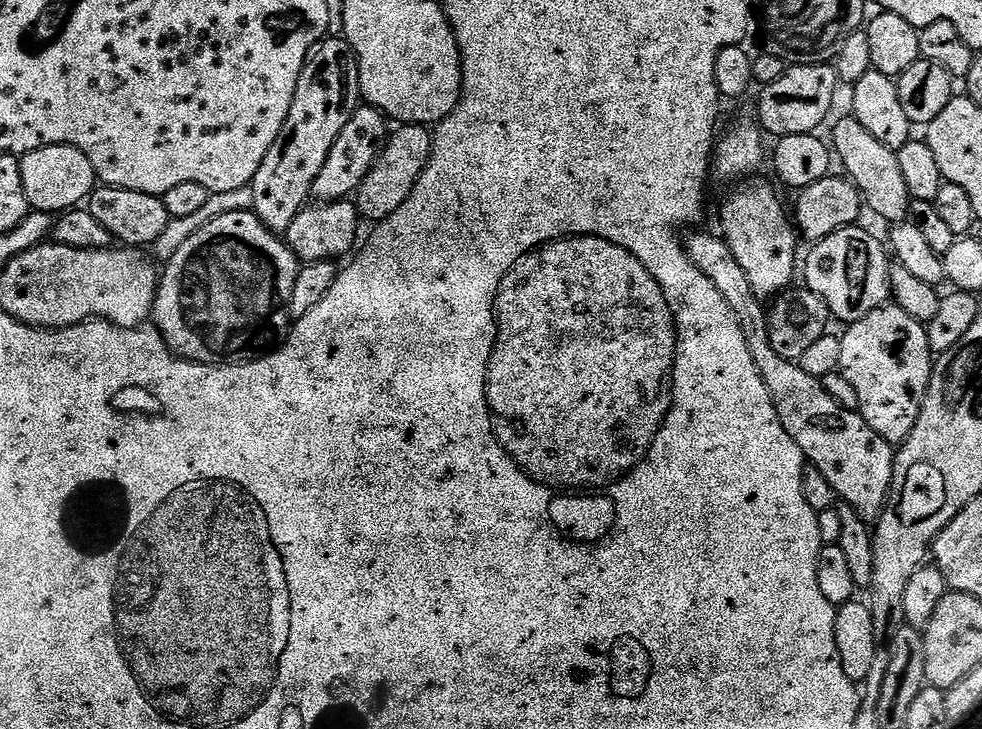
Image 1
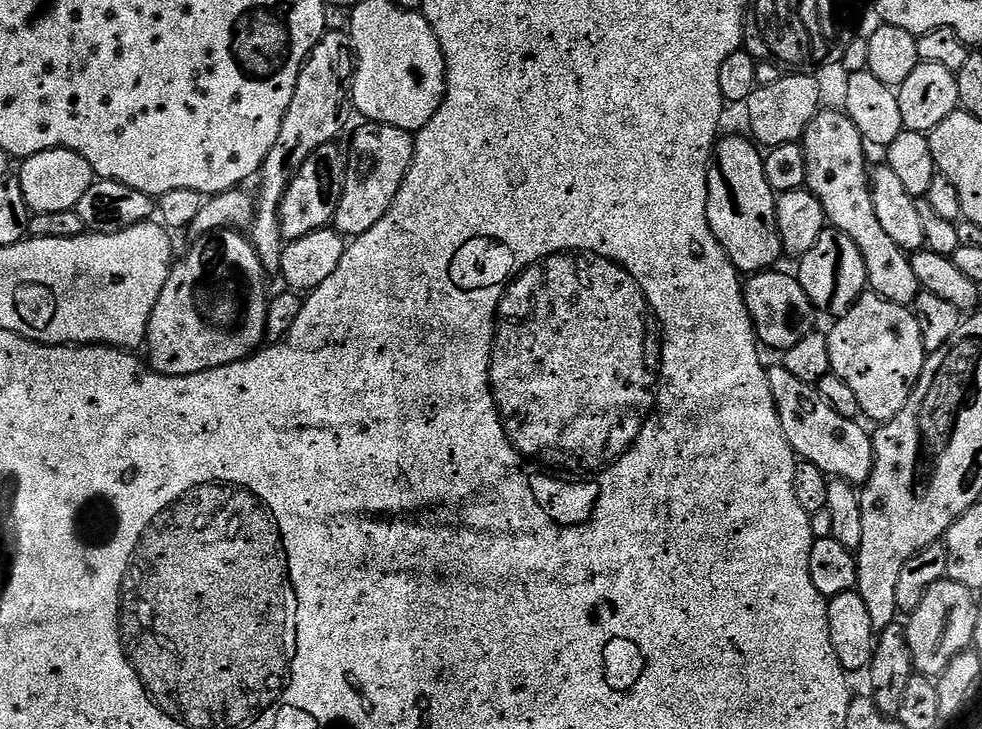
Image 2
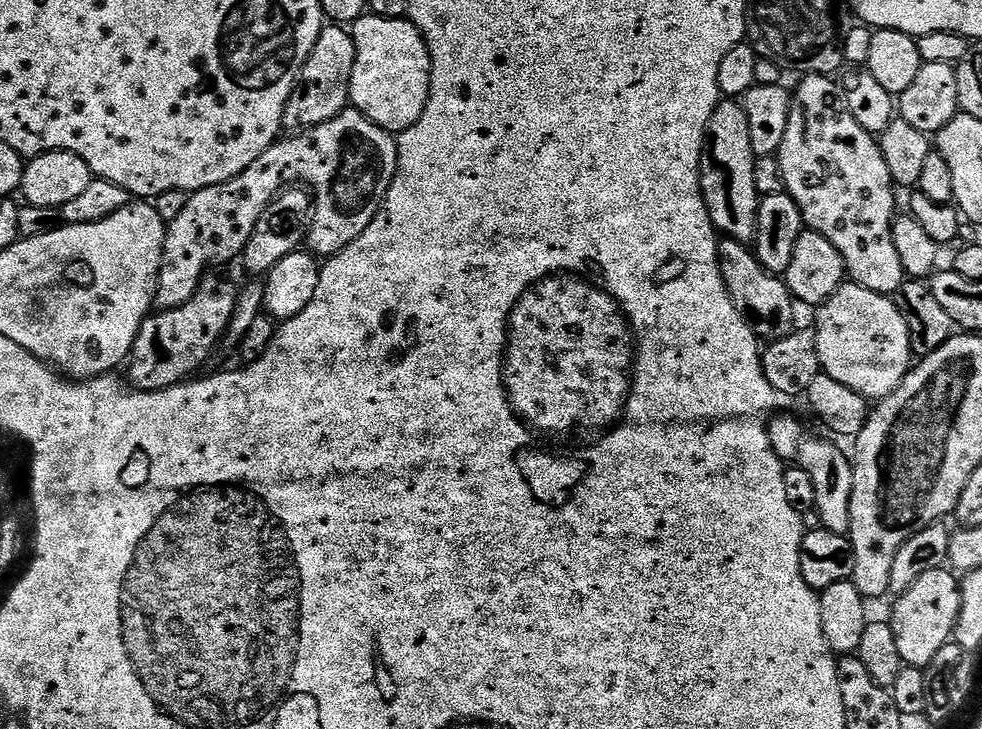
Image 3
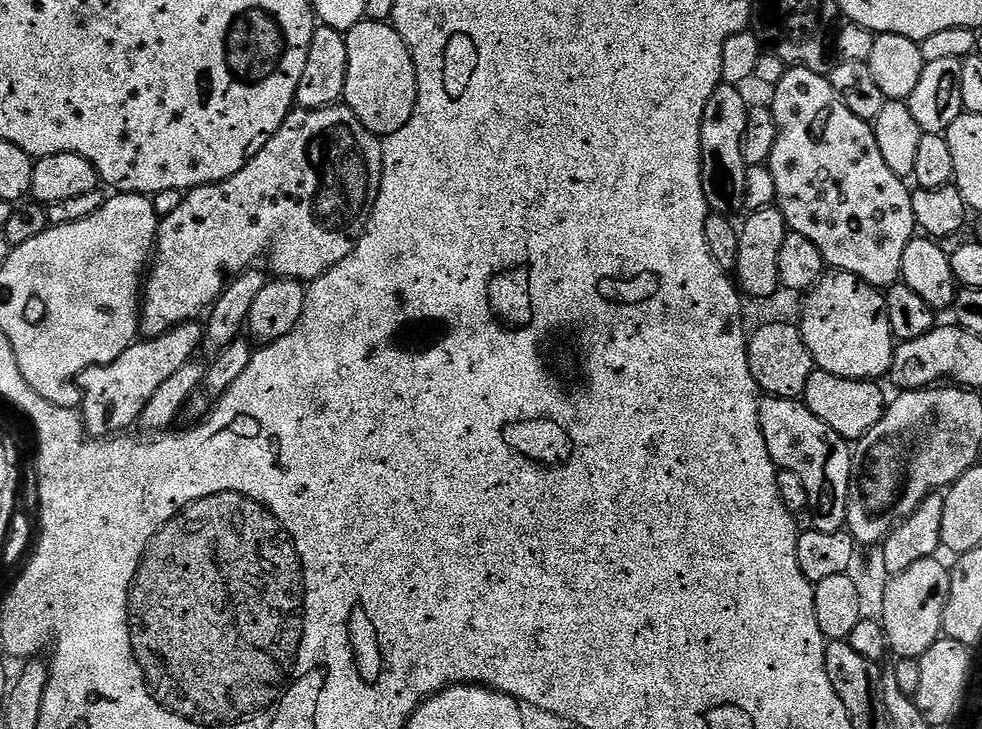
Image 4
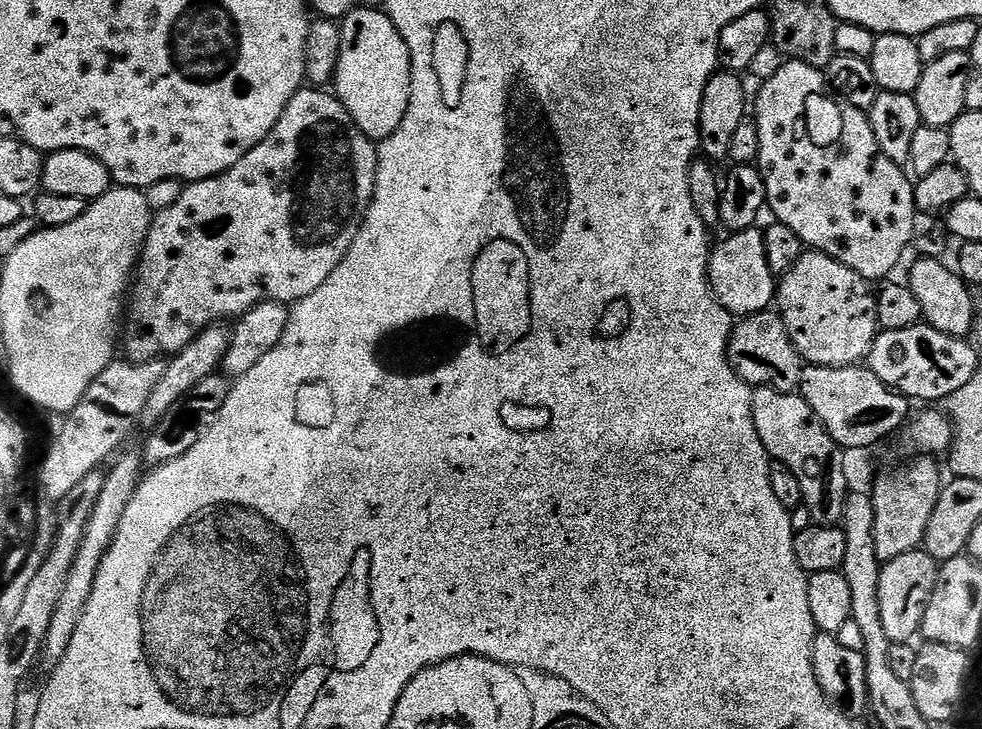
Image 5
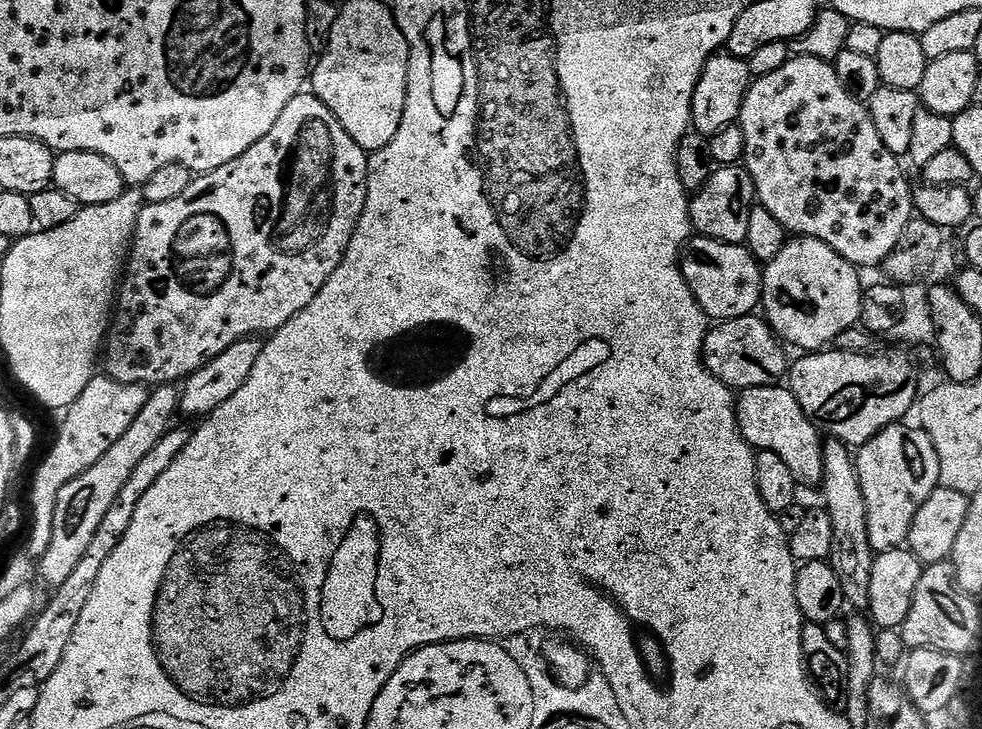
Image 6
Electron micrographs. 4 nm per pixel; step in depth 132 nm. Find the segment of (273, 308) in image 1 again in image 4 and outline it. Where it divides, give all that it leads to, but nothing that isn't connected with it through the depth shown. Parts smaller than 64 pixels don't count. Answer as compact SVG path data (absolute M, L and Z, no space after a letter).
M189 322L179 324L171 328L166 334L161 336L150 336L137 339L136 343L129 346L114 362L103 364L97 368L88 368L80 375L78 381L82 389L82 415L84 426L88 429L89 436L93 438L111 438L117 434L124 434L129 431L131 424L135 425L139 421L142 410L146 410L146 402L162 386L162 382L167 382L177 370L182 370L197 355L200 344L205 343L205 325L200 322Z

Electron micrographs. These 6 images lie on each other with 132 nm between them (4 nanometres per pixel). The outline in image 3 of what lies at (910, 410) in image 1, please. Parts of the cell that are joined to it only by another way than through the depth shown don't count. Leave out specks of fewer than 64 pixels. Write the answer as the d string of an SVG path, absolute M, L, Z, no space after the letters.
M845 282L825 304L819 305L817 312L814 331L823 375L850 386L869 402L894 394L914 366L910 330L906 330L906 318L902 318L895 299Z

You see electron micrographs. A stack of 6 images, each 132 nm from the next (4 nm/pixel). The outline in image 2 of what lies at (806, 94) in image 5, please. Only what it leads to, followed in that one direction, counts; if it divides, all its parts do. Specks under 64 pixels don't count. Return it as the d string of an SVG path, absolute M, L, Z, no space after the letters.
M821 110L816 113L816 117L806 126L802 137L802 147L804 149L804 161L806 162L806 178L804 183L809 192L822 202L827 223L831 227L837 228L842 234L846 234L862 250L862 258L866 262L868 271L868 288L878 296L885 296L890 302L905 306L915 305L917 296L922 291L921 284L914 270L911 269L909 257L898 246L898 242L893 242L878 226L878 214L874 214L874 202L872 201L872 189L870 187L870 163L864 157L866 141L860 136L858 126L843 111L827 112Z

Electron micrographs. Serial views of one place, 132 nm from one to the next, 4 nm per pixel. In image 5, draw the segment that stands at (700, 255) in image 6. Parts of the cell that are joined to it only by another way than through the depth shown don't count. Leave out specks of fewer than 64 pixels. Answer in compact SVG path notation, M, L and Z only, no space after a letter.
M753 226L725 237L725 240L717 248L715 245L708 254L708 285L712 287L716 301L734 318L769 311L778 296L778 277L766 263L763 231Z

